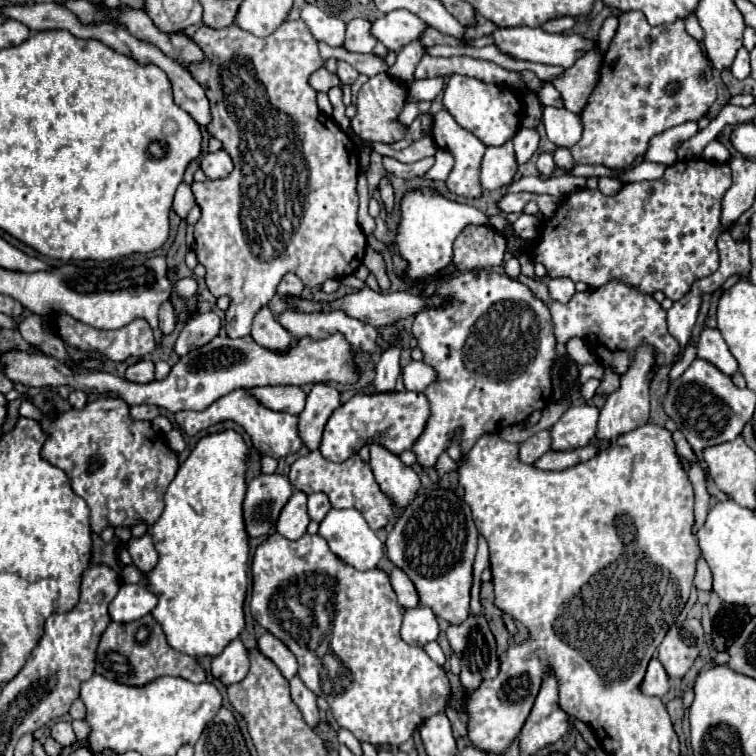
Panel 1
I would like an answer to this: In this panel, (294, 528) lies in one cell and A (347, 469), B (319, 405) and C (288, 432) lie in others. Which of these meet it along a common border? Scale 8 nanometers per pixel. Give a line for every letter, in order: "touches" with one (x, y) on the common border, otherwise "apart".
A: touches (300, 491)
B: apart
C: apart

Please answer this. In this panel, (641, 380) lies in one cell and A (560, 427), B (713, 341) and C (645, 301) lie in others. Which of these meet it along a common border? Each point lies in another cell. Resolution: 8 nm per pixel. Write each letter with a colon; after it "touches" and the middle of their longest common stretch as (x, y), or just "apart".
A: touches (597, 424)
B: apart
C: touches (634, 357)

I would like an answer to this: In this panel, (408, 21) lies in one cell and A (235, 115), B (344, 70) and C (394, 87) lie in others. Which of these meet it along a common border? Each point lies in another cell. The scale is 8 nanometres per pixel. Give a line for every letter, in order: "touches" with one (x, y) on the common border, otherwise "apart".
A: apart
B: apart
C: apart

